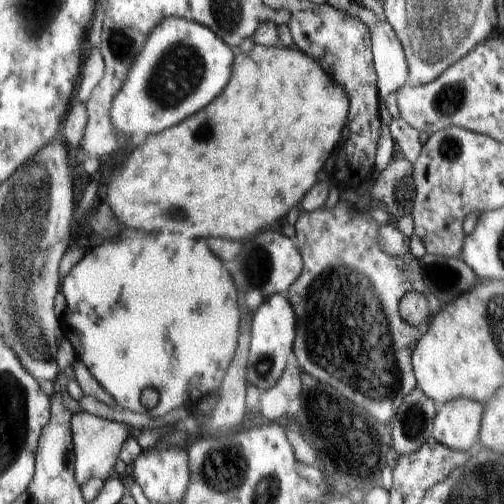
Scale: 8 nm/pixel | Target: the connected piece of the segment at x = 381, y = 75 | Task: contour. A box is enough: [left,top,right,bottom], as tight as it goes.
[369,20,409,118]

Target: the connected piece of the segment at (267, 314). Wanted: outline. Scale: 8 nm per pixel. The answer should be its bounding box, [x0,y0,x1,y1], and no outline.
[247,296,296,391]

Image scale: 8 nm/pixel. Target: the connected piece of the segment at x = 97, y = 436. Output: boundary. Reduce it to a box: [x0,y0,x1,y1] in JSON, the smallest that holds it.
[71,411,128,487]

